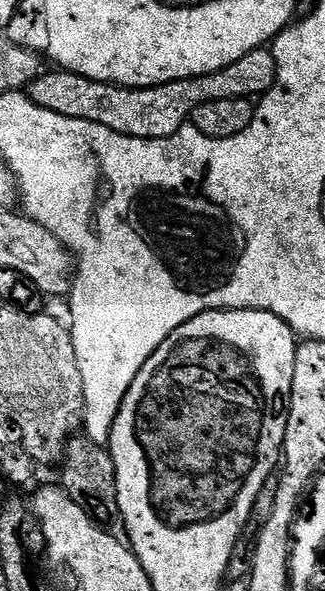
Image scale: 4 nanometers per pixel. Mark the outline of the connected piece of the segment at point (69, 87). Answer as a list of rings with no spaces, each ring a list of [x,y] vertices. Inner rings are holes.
[[[265,47],[250,51],[250,55],[242,55],[238,63],[230,63],[222,71],[214,71],[210,75],[182,79],[174,83],[166,83],[149,89],[124,89],[120,85],[107,85],[98,83],[94,79],[86,79],[82,75],[74,75],[63,71],[52,71],[56,73],[41,72],[40,76],[32,80],[27,86],[28,97],[38,105],[46,107],[58,115],[66,115],[70,119],[86,119],[90,123],[98,123],[102,127],[110,127],[110,131],[118,131],[122,135],[130,135],[138,139],[162,139],[174,135],[182,126],[189,124],[192,112],[202,103],[214,103],[214,99],[259,99],[274,87],[276,82],[276,60],[271,48]]]

